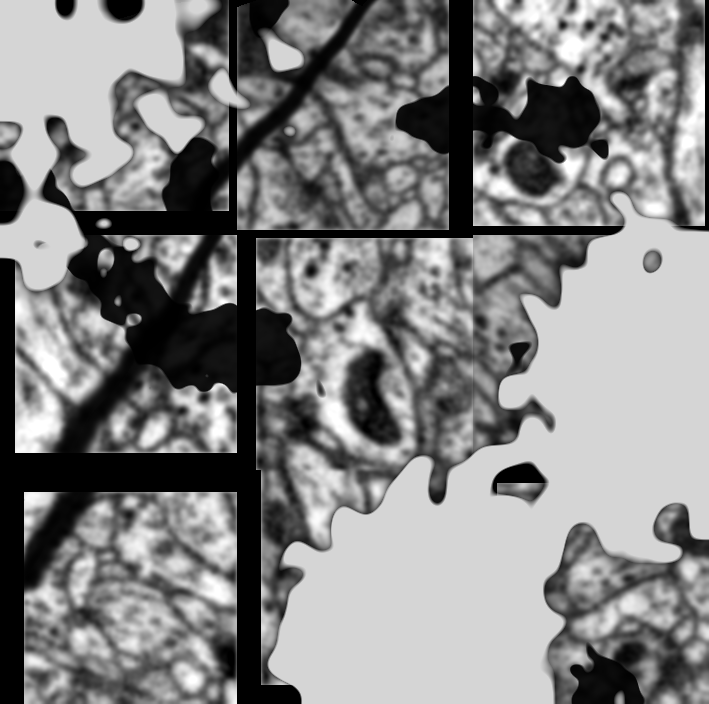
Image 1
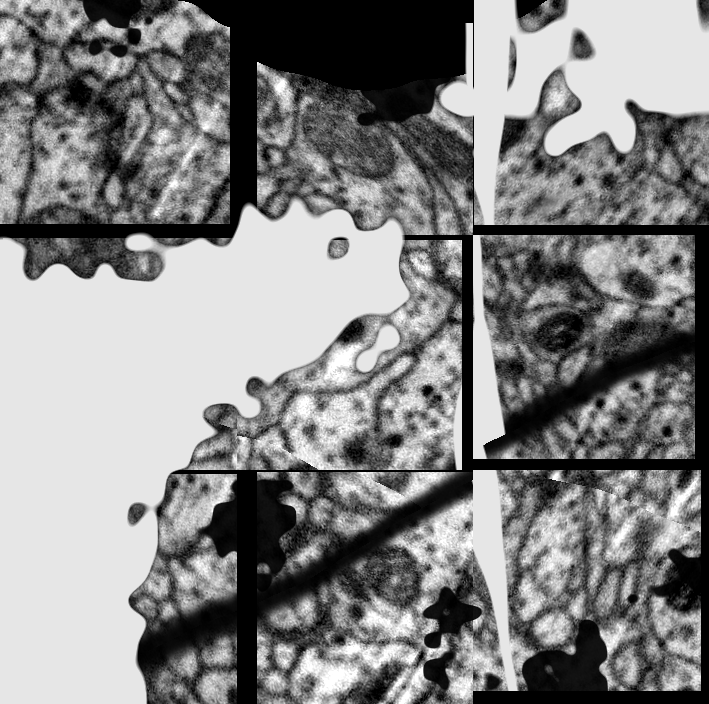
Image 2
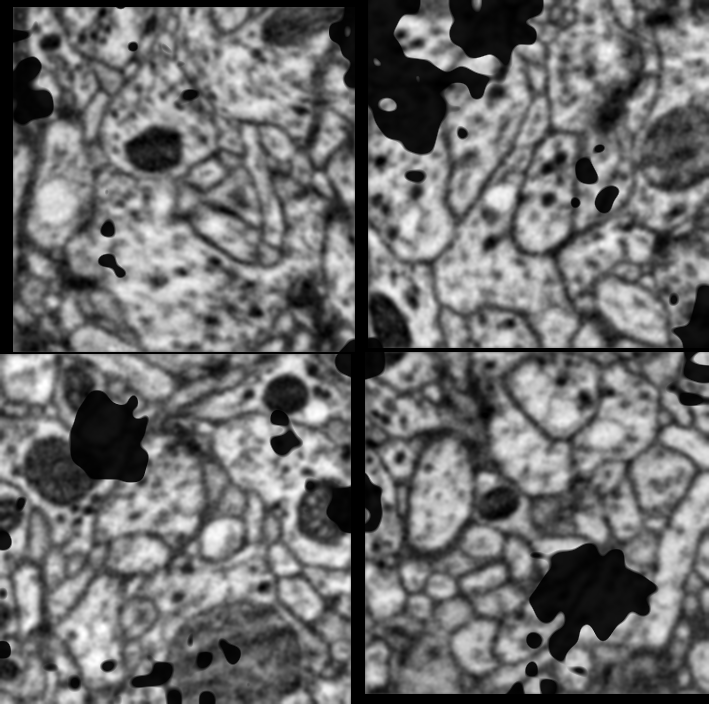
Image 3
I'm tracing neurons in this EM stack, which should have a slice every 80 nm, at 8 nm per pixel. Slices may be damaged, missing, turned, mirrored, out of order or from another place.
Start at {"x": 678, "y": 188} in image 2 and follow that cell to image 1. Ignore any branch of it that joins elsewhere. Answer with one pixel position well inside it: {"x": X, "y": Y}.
{"x": 523, "y": 154}

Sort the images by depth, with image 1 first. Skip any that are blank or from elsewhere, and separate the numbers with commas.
1, 3, 2

